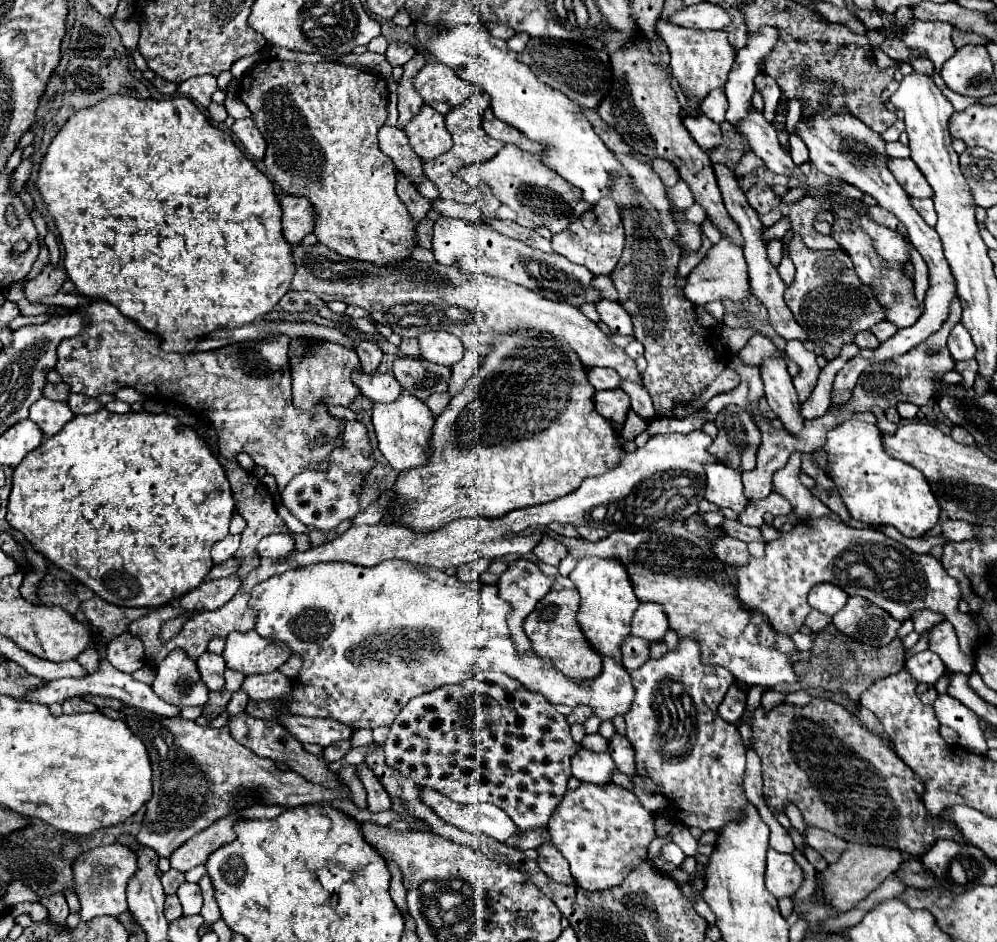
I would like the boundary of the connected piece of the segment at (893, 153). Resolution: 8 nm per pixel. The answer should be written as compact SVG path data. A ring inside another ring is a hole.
M887 142L887 156L889 158L907 158L911 152L909 152L909 146L903 146L901 142Z

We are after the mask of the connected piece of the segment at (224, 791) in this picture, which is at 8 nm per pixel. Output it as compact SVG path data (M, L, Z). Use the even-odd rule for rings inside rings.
M125 706L121 712L131 732L147 746L153 766L153 798L147 804L145 820L155 820L155 824L167 828L167 834L163 832L163 836L159 836L159 832L147 832L147 822L143 820L137 842L155 848L159 856L171 858L173 850L183 846L191 836L205 830L215 820L235 814L237 810L231 806L231 800L239 786L251 790L261 804L281 804L289 808L333 798L349 798L347 788L327 790L293 770L281 772L273 760L259 758L249 748L241 746L231 736L229 728L199 726L181 716L165 718L141 712L133 706Z

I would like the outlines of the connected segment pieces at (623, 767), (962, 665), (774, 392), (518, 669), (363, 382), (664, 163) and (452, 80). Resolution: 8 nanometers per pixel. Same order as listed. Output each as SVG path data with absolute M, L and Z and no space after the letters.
M615 734L609 740L609 754L611 754L619 772L633 776L633 772L635 772L635 752L633 752L633 748L631 748L631 744L625 736Z
M947 620L935 624L929 630L929 650L941 656L949 672L961 672L961 674L973 672L973 660L961 652L955 628Z
M763 358L761 380L765 384L765 398L769 408L779 416L785 430L797 434L803 428L803 418L799 414L799 400L791 376L787 372L787 364L783 358Z
M391 560L377 564L375 568L355 568L353 564L313 564L311 568L287 570L281 576L257 584L251 596L251 608L259 612L255 630L277 642L285 642L293 652L303 656L303 668L292 680L291 696L277 700L251 700L245 712L253 718L275 720L287 708L289 714L309 718L331 718L351 728L377 728L391 726L399 710L413 698L431 692L445 684L461 684L477 672L495 670L503 672L523 686L543 694L551 704L577 704L591 706L593 714L601 720L613 720L617 714L625 714L631 708L633 688L631 678L623 664L605 658L603 672L587 684L575 684L561 672L551 668L549 660L537 658L531 652L517 654L507 628L507 614L511 606L498 596L496 585L481 580L461 582L457 576L447 576L435 568L423 568L407 564L403 560Z
M355 372L355 384L371 402L389 404L401 396L399 382L389 374L375 372L375 376L367 376L365 372Z
M653 158L652 167L654 171L659 175L662 183L666 188L674 186L679 181L679 174L677 169L668 160Z
M427 62L423 70L413 80L415 90L425 98L425 102L439 100L449 106L459 106L473 92L473 84L459 78L451 68L441 62Z

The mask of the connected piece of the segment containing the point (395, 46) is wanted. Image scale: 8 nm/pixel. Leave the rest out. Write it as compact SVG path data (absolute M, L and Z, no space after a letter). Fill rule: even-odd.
M391 42L385 52L391 66L403 66L407 60L413 58L413 54L415 54L415 48L409 42Z

